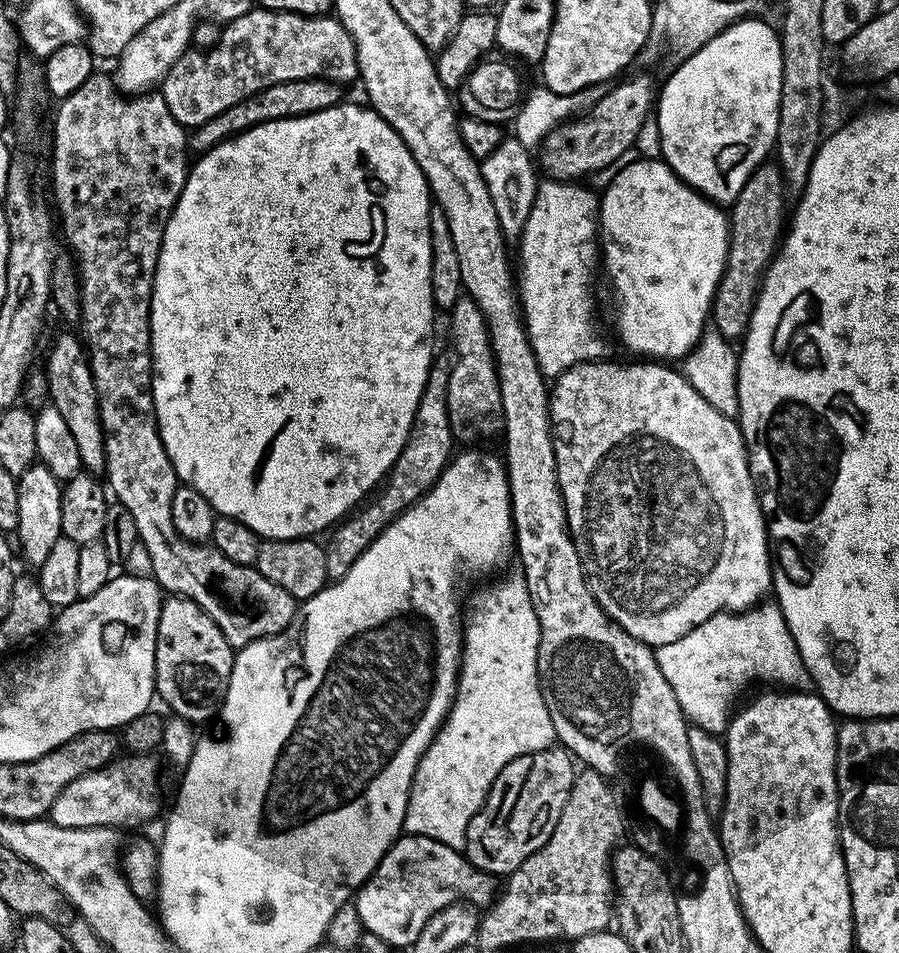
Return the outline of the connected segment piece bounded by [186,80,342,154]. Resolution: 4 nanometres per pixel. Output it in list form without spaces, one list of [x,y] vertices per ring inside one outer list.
[[[295,80],[294,82],[275,84],[230,106],[230,110],[222,110],[222,114],[210,118],[210,122],[202,122],[197,128],[191,129],[186,140],[187,147],[191,151],[193,148],[196,154],[203,154],[209,152],[216,144],[230,140],[239,132],[258,126],[262,122],[274,122],[291,116],[305,116],[333,108],[336,104],[341,103],[340,92],[341,89],[330,80]]]

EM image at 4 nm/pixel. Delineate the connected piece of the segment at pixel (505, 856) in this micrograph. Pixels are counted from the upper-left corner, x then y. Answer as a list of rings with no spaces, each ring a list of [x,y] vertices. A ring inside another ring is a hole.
[[[553,746],[514,758],[492,779],[483,804],[468,824],[466,855],[474,868],[503,877],[522,866],[530,854],[546,843],[572,788],[572,764],[574,760],[567,748]]]

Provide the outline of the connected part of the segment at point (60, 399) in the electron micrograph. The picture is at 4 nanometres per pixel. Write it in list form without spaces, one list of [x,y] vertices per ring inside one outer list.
[[[60,336],[56,340],[56,349],[48,356],[48,384],[52,387],[51,403],[66,418],[74,442],[78,442],[80,463],[89,473],[104,472],[106,450],[104,449],[104,431],[100,425],[100,407],[96,401],[96,387],[92,382],[89,361],[79,339],[72,336]]]

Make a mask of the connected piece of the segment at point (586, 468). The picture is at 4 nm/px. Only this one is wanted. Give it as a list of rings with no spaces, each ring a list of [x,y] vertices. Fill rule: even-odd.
[[[585,362],[576,364],[572,368],[568,368],[560,376],[555,377],[554,383],[550,388],[550,418],[552,419],[552,445],[554,446],[554,454],[556,455],[556,469],[558,470],[558,478],[560,479],[560,493],[564,495],[564,508],[568,512],[568,528],[572,532],[572,539],[576,542],[578,554],[584,562],[584,575],[588,578],[588,585],[591,586],[592,592],[596,595],[596,601],[604,608],[607,616],[615,622],[622,630],[626,630],[626,634],[630,634],[635,640],[649,646],[659,646],[669,644],[678,638],[682,638],[689,630],[698,627],[702,622],[706,622],[710,617],[717,616],[719,612],[738,612],[741,613],[745,608],[754,608],[757,604],[765,599],[764,596],[769,595],[770,589],[773,587],[772,578],[772,562],[770,559],[770,545],[768,542],[768,529],[764,519],[764,510],[762,507],[761,497],[756,497],[756,488],[758,492],[758,484],[754,479],[752,465],[748,454],[748,445],[744,442],[744,435],[740,432],[740,425],[735,419],[726,414],[718,414],[718,410],[714,410],[714,406],[710,406],[710,402],[706,402],[706,398],[702,398],[702,394],[698,394],[698,390],[694,390],[694,386],[690,386],[690,382],[679,371],[676,372],[664,362],[632,362],[636,364],[604,364],[605,362]],[[620,468],[626,475],[632,476],[632,480],[636,484],[645,484],[648,492],[644,488],[640,488],[637,492],[632,492],[629,496],[624,496],[620,500],[620,508],[616,508],[616,492],[612,487],[620,480]],[[624,524],[628,528],[632,528],[632,540],[624,540]]]

